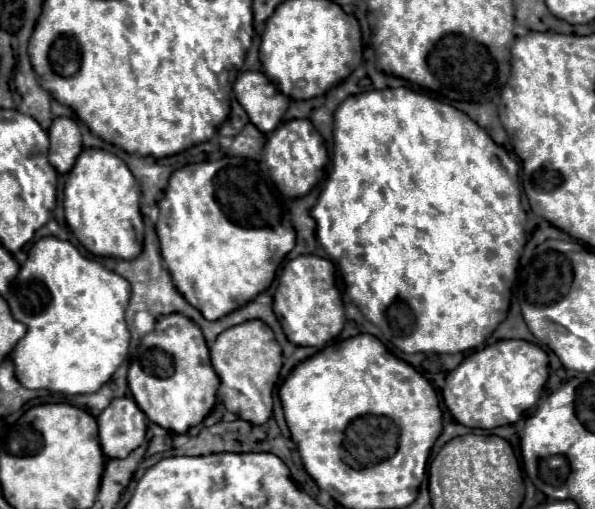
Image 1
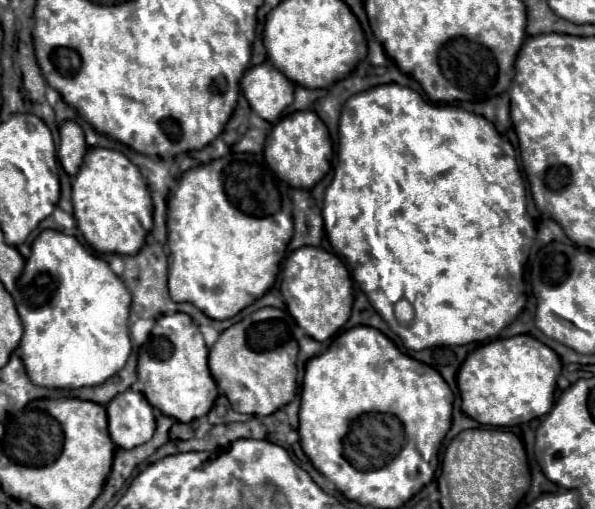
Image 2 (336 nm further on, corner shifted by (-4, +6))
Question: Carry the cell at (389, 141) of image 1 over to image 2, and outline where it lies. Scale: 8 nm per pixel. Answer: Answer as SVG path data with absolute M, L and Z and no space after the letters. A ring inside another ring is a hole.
M397 83L379 85L349 97L341 111L338 136L338 163L335 167L335 177L325 191L325 203L323 203L325 231L335 253L345 261L353 279L365 291L375 311L387 321L391 331L397 333L403 345L411 351L421 351L437 345L467 345L473 341L495 339L501 333L501 329L505 329L515 321L515 317L526 304L523 266L537 232L526 210L525 181L515 159L515 149L507 141L507 137L497 133L493 123L489 123L481 115L469 113L453 105L431 103L423 99L417 91ZM399 299L407 299L415 309L415 319L409 327L401 327L393 315L393 305Z

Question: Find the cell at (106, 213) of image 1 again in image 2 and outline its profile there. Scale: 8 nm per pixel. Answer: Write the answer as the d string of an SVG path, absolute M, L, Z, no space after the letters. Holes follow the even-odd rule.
M91 147L73 179L73 215L85 241L99 253L135 255L153 226L150 192L139 169L119 151Z

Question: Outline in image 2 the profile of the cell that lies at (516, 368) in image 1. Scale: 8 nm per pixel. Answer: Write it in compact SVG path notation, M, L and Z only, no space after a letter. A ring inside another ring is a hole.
M531 335L489 341L469 353L459 369L457 385L463 401L461 409L481 425L513 427L529 423L553 407L559 373L559 355Z

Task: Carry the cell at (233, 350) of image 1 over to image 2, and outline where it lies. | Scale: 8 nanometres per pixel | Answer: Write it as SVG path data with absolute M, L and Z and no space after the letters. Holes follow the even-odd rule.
M261 307L219 335L219 341L209 351L209 369L215 381L219 381L219 391L229 399L233 411L271 415L293 401L297 389L295 361L299 353L293 325L287 311Z

